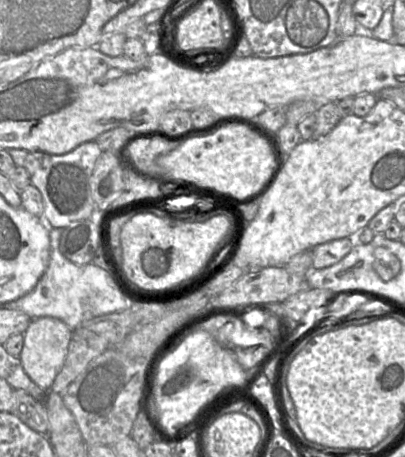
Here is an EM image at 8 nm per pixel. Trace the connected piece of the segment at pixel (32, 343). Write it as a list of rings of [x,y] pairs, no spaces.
[[[52,317],[32,319],[23,333],[24,344],[19,359],[26,374],[43,390],[49,392],[52,384],[62,369],[72,336],[64,322]]]

